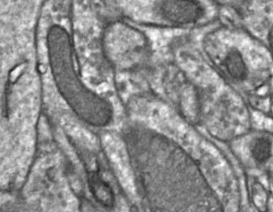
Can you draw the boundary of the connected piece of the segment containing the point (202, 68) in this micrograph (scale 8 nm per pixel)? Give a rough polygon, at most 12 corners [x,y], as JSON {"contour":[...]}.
{"contour":[[187,39],[173,63],[198,91],[200,122],[224,141],[251,130],[241,97]]}

